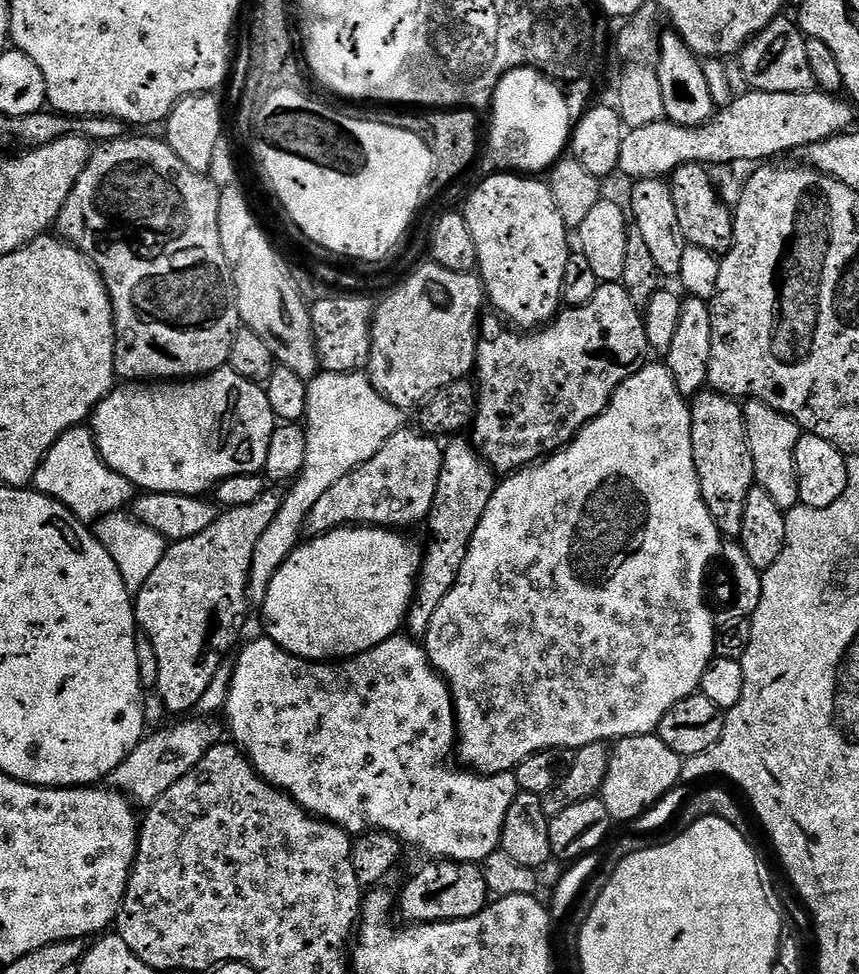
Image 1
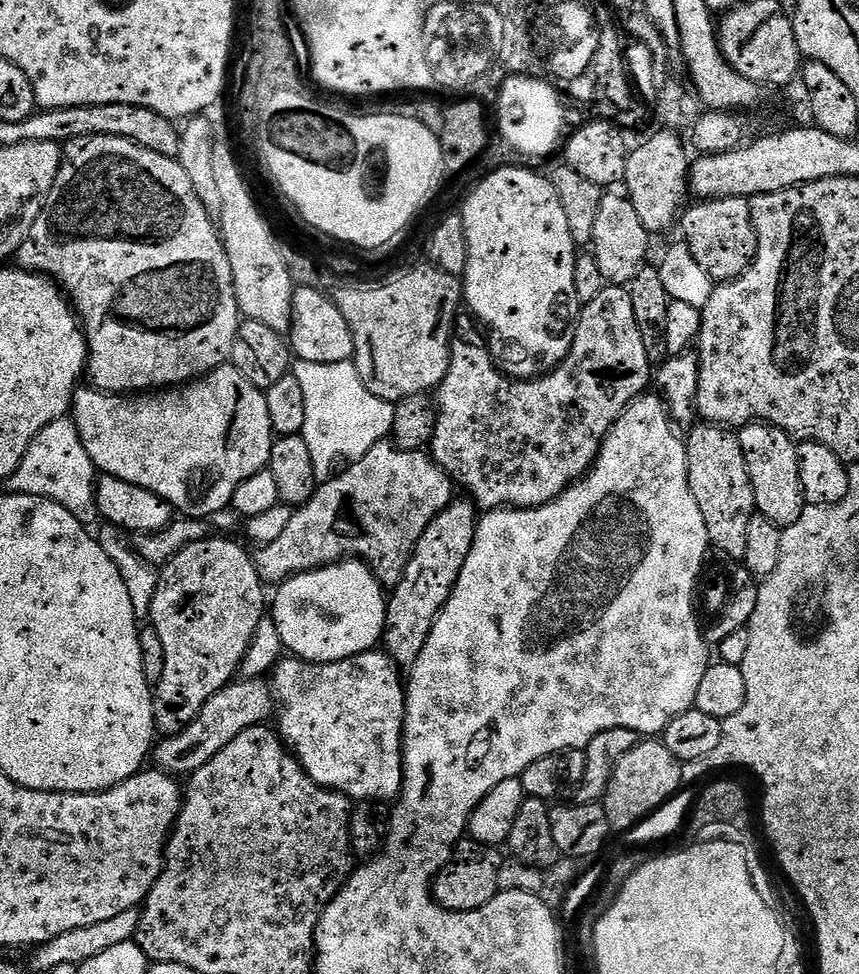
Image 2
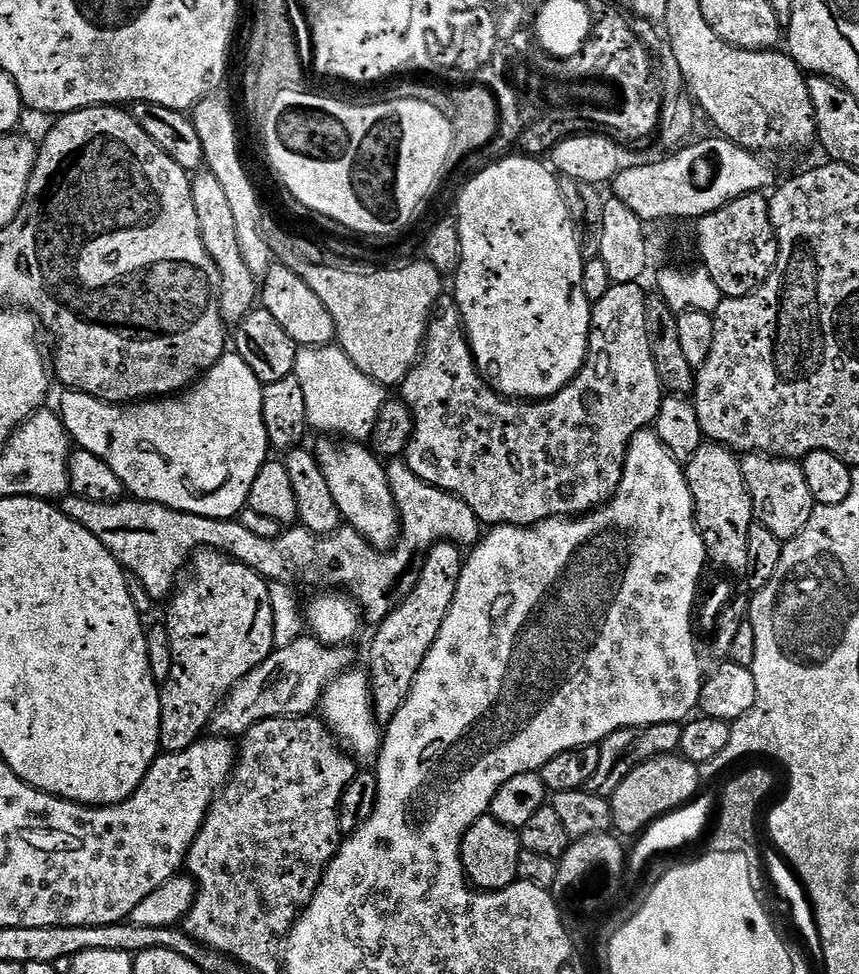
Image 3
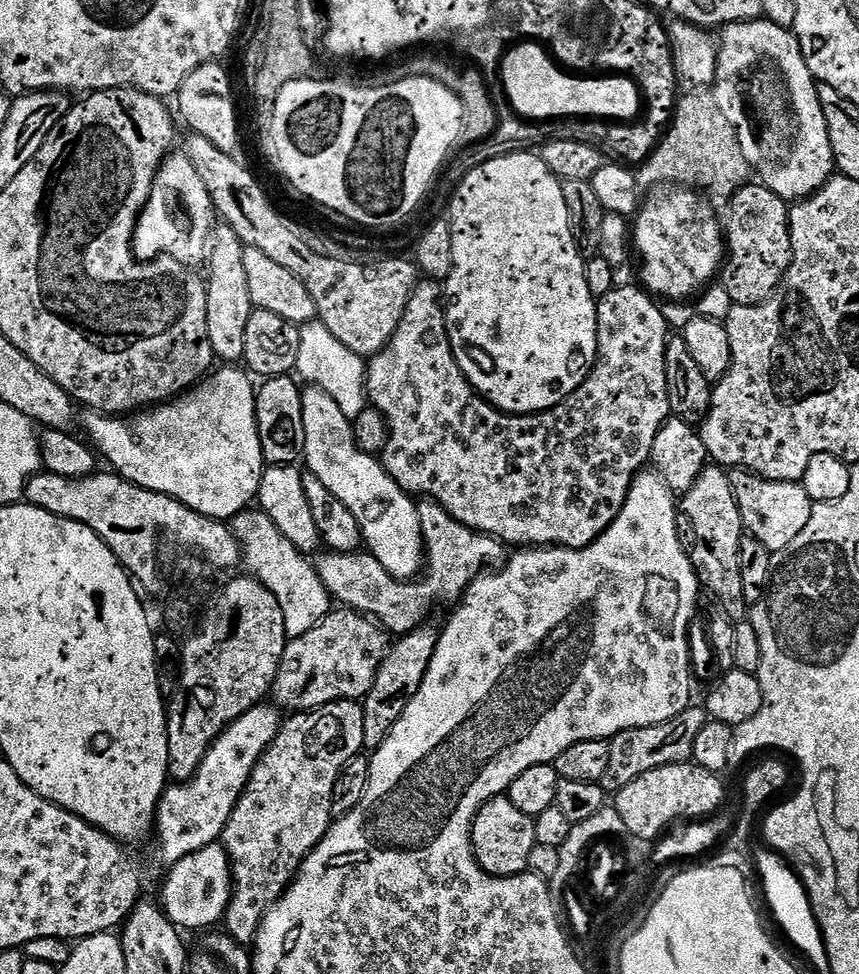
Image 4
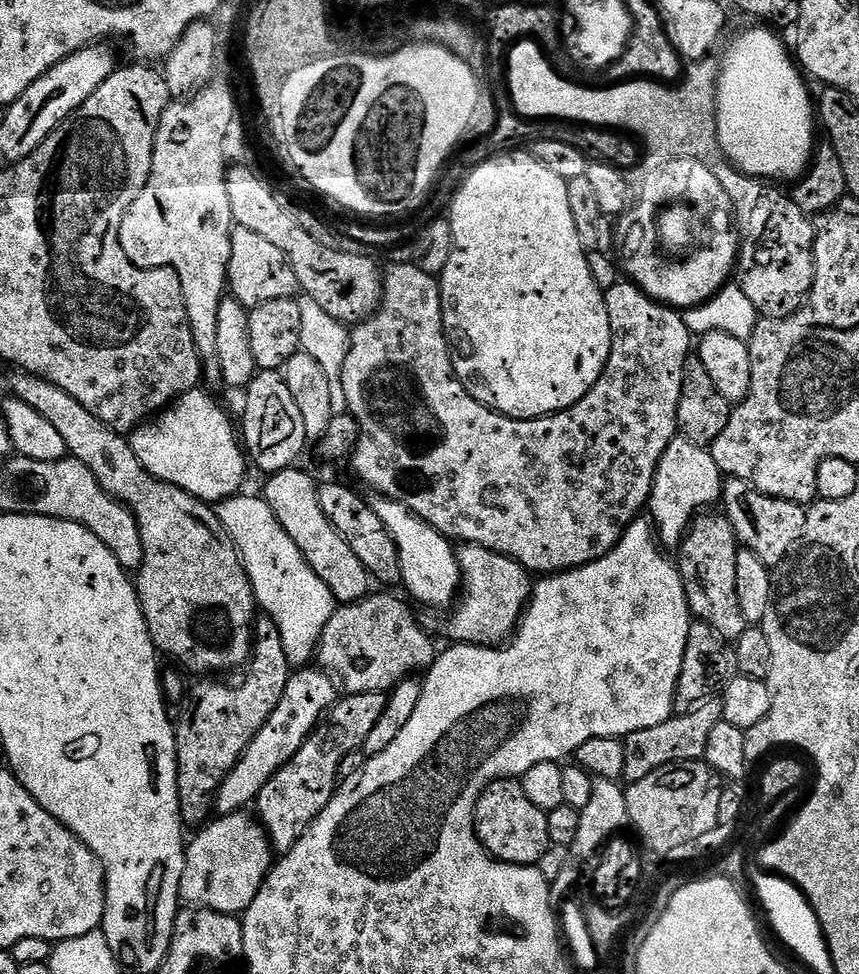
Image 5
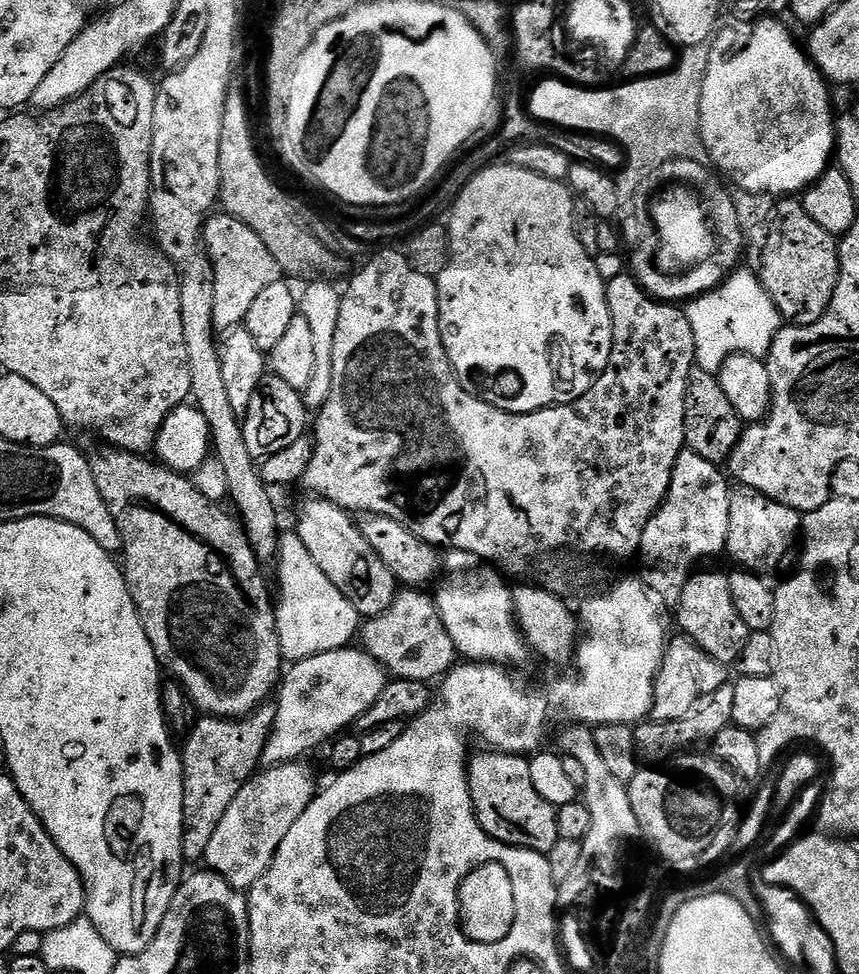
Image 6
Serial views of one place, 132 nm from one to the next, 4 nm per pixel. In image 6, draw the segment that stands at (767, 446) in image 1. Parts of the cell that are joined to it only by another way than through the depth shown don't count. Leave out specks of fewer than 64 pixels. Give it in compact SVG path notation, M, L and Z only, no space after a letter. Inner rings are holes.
M741 487L733 491L730 502L730 534L728 535L728 547L726 556L733 560L733 565L742 567L748 572L758 576L772 578L772 575L780 568L780 563L788 556L792 543L797 543L802 532L801 513L795 512L790 506L782 506L782 502L774 502L770 498L761 496L758 490Z

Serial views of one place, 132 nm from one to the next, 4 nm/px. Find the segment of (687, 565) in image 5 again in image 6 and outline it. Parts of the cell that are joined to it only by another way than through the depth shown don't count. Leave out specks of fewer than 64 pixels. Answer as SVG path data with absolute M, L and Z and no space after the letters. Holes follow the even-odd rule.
M697 570L688 577L682 590L682 598L674 605L676 620L680 623L679 631L700 647L710 659L732 666L739 661L742 650L746 650L750 633L734 606L727 575L723 571L703 571Z

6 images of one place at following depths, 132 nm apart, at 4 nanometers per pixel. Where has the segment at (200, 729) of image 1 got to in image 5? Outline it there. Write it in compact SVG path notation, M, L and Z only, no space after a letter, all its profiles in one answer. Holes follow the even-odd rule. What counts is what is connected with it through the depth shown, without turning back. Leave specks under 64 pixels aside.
M369 594L358 602L337 607L322 632L314 660L345 693L387 694L413 674L427 673L437 655L435 642L398 597Z

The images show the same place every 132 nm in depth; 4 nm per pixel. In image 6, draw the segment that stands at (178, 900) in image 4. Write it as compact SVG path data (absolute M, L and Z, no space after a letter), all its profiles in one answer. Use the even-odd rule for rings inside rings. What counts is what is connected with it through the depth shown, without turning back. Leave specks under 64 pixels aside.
M295 760L289 764L273 764L257 771L248 784L242 786L242 790L238 790L238 798L230 802L222 822L218 822L218 830L214 830L214 838L206 850L203 863L226 882L230 882L230 886L241 890L251 888L254 882L258 882L258 878L262 878L262 874L266 874L278 846L282 846L282 838L286 838L294 822L302 818L306 806L310 806L317 791L316 776L308 762Z

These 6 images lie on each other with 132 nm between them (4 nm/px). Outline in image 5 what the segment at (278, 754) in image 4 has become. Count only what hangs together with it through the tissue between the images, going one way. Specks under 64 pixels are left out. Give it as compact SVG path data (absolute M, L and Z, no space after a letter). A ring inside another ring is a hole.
M357 692L337 699L329 708L328 715L306 738L302 750L298 750L298 754L294 754L294 758L283 764L278 774L262 786L254 801L254 812L268 831L268 839L277 853L290 851L302 834L306 834L318 814L326 810L338 787L342 758L363 749L370 730L374 730L378 718L382 718L387 701L387 695L383 692Z

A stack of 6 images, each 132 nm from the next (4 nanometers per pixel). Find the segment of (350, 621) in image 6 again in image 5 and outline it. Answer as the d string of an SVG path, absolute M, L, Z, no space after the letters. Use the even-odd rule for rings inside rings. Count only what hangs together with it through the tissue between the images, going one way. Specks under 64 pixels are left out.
M237 494L219 501L215 505L216 517L240 551L257 605L263 615L278 626L282 650L286 650L289 665L300 670L307 665L304 664L307 660L311 661L315 657L322 632L326 630L326 624L330 622L338 605L326 582L322 582L322 578L310 570L306 558L302 558L302 550L298 550L290 534L282 530L282 522L274 518L274 510L270 510L263 495L244 495Z

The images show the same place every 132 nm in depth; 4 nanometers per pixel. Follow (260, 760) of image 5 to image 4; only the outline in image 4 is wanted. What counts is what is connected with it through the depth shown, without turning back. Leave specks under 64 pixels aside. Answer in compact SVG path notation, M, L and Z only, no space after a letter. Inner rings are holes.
M265 702L246 710L242 718L235 720L212 743L206 758L202 758L198 770L189 780L164 789L156 807L154 825L156 856L164 866L176 864L223 837L226 822L230 822L230 814L234 814L234 806L238 806L238 798L242 798L246 782L250 782L250 774L254 774L254 766L262 754L266 754L270 742L274 742L281 723L282 712L275 703Z

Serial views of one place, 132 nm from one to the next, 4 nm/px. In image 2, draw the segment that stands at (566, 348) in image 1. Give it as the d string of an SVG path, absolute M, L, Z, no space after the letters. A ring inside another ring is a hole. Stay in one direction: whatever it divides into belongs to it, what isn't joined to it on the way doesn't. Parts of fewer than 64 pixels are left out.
M605 286L602 294L594 298L580 310L580 320L576 323L574 342L566 354L566 358L557 368L552 369L546 376L537 376L534 380L518 380L511 376L505 376L500 371L497 363L492 358L492 352L488 349L488 341L485 333L478 327L478 321L471 312L461 310L456 313L456 322L452 333L452 357L450 358L450 370L446 370L446 378L442 378L439 388L435 389L436 401L436 429L430 445L430 455L439 468L443 468L457 485L465 488L467 495L474 501L477 509L495 510L497 508L537 508L548 504L571 488L576 481L588 475L592 465L596 463L600 447L604 445L604 437L611 430L618 418L640 396L649 391L654 380L654 365L648 359L646 346L642 342L642 330L634 319L634 302L630 302L630 294L624 286Z

